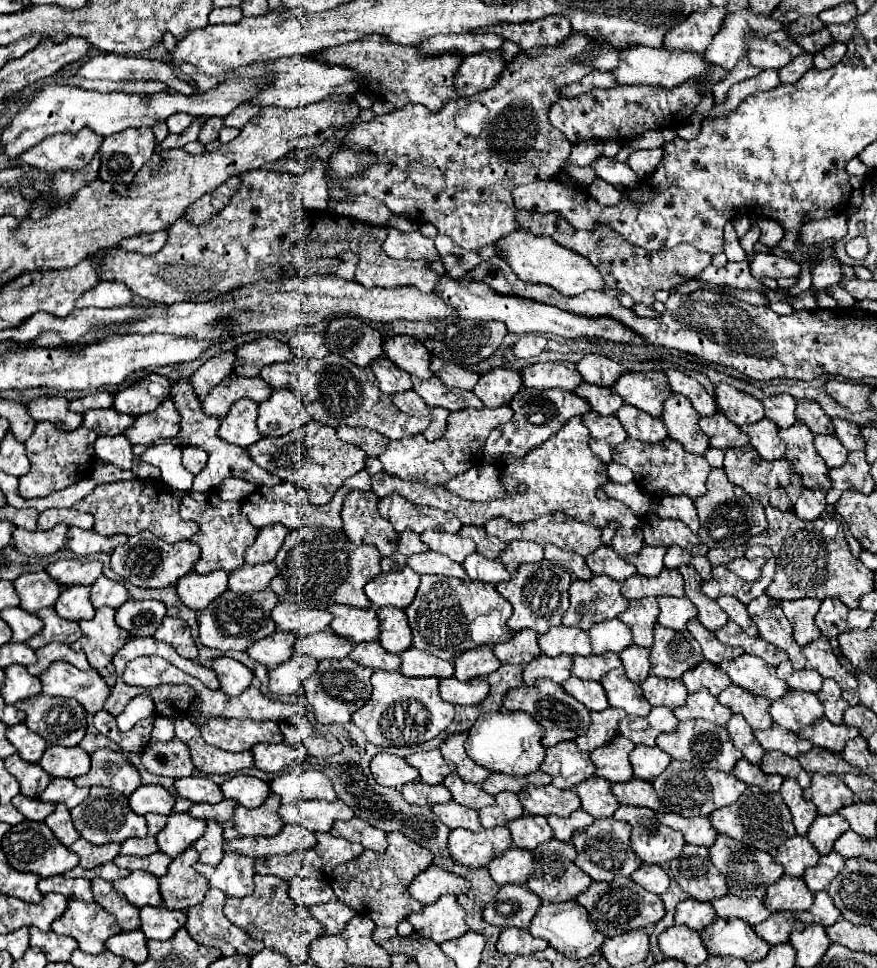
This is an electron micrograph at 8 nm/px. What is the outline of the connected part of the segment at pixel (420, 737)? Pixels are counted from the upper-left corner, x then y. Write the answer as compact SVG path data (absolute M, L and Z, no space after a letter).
M375 671L373 677L371 677L371 683L373 683L373 693L369 697L369 701L363 705L363 709L355 711L351 721L357 723L359 729L365 731L367 739L379 747L395 747L395 739L393 743L389 739L383 739L379 735L399 735L397 739L397 747L413 747L413 745L421 745L433 737L437 737L443 729L447 729L453 721L453 705L443 701L439 697L439 679L437 677L425 677L425 679L419 679L419 677L405 677L401 675L399 671Z

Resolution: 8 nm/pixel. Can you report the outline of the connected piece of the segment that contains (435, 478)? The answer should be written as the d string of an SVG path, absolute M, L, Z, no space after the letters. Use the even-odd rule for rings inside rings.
M509 405L497 407L497 409L461 409L453 411L447 419L447 433L439 441L425 441L423 435L399 439L399 441L389 441L387 449L383 455L379 455L379 461L383 465L383 471L389 475L399 475L399 479L407 479L413 483L423 483L423 485L441 485L471 467L479 463L479 455L485 447L487 435L501 423L511 421L513 409Z

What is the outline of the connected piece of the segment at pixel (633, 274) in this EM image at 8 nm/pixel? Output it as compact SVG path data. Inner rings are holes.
M517 211L515 217L517 217L519 229L531 231L535 235L547 235L547 237L555 239L559 245L587 257L589 263L601 271L607 287L627 293L633 297L635 303L643 303L647 307L655 301L653 295L657 291L669 291L685 281L695 279L711 263L711 255L695 249L693 245L679 245L679 247L673 247L671 251L651 253L651 251L643 251L641 247L627 243L621 235L615 235L615 231L611 231L611 227L597 227L595 231L579 231L579 229L571 227L565 219L559 219L559 215L551 215L551 213L547 213L547 215L519 215L519 211Z

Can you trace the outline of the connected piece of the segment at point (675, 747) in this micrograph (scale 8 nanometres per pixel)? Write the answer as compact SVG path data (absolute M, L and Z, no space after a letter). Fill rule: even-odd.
M681 721L675 733L663 733L657 737L657 745L677 761L689 761L705 769L717 769L729 773L733 765L743 757L741 751L731 743L729 731L723 725L709 721Z

